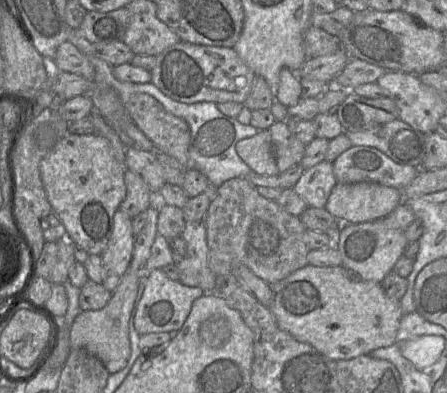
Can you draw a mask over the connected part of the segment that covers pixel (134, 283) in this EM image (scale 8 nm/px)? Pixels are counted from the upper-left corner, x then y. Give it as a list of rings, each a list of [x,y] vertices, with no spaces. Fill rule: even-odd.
[[[145,264],[144,269],[128,269],[124,273],[124,275],[123,275],[122,279],[120,280],[116,289],[112,292],[110,300],[103,308],[101,308],[100,310],[81,311],[80,314],[76,316],[76,318],[74,319],[72,325],[71,325],[70,334],[69,334],[70,347],[71,348],[83,348],[87,352],[92,354],[93,356],[97,357],[104,364],[104,366],[106,367],[106,369],[109,371],[110,374],[113,374],[113,373],[116,373],[116,372],[122,370],[127,365],[127,362],[129,360],[129,357],[131,354],[131,346],[130,346],[130,339],[129,339],[129,324],[128,324],[128,322],[129,322],[129,318],[130,318],[130,314],[131,314],[131,311],[133,308],[134,301],[135,301],[137,293],[138,293],[139,280],[142,276],[145,276],[148,271],[150,271],[150,270],[146,269],[146,264]]]

